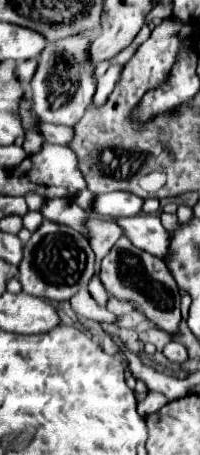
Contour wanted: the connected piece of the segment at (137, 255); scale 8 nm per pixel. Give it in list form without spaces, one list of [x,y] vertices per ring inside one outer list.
[[[122,236],[114,244],[114,248],[108,252],[108,256],[102,260],[100,280],[112,298],[118,298],[122,302],[132,302],[158,328],[166,330],[172,336],[178,334],[178,324],[182,320],[180,292],[164,260],[160,260],[158,256],[150,256],[148,252],[142,252],[140,248],[136,248],[134,244],[130,244],[130,240]]]

